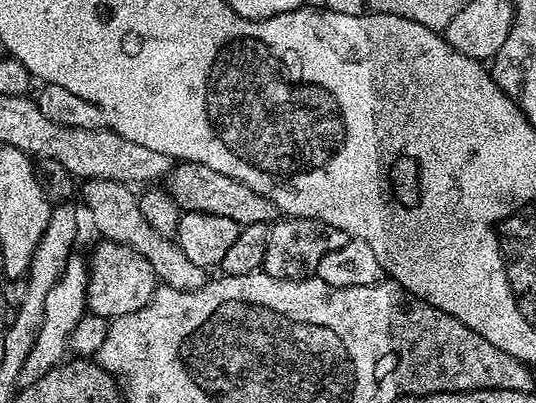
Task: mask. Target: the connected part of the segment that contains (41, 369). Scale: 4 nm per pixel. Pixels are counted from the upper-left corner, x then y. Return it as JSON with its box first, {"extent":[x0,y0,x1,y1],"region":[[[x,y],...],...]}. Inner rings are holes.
{"extent":[18,253,89,387],"region":[[[73,253],[65,260],[61,276],[55,281],[55,285],[51,285],[51,293],[47,293],[47,301],[43,304],[43,323],[39,325],[35,345],[31,345],[31,353],[27,353],[23,367],[19,369],[18,384],[21,387],[31,385],[66,358],[71,329],[75,329],[75,325],[79,325],[79,321],[87,313],[85,294],[89,284],[89,265],[77,255]]]}

